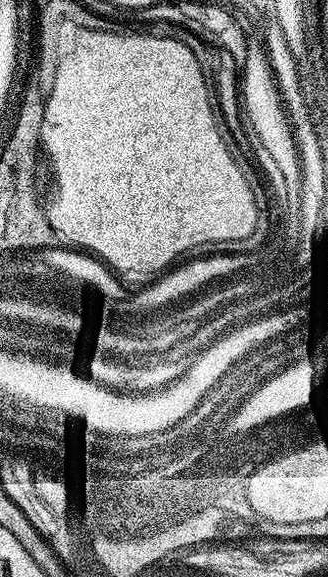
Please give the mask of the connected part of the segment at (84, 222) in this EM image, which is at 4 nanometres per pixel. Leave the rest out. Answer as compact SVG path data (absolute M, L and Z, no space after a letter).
M90 29L65 35L58 50L56 78L53 79L51 93L46 96L46 102L41 109L43 122L39 135L42 152L47 152L47 161L51 164L52 175L55 176L55 194L48 201L46 198L45 208L56 238L63 240L64 237L68 246L78 247L98 257L124 278L150 278L166 270L175 261L174 257L186 249L195 249L198 245L219 245L222 241L223 244L230 243L233 239L245 239L254 234L255 229L261 225L261 206L254 202L253 191L245 175L237 171L237 163L233 163L229 151L225 151L225 143L221 143L221 135L217 135L213 111L209 111L209 95L205 75L201 75L201 63L197 63L197 55L193 55L193 51L185 47L185 43L177 39L154 37L150 31L115 34Z

